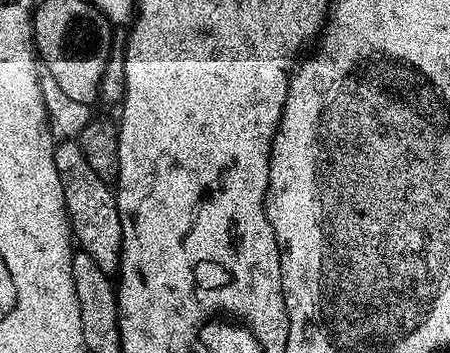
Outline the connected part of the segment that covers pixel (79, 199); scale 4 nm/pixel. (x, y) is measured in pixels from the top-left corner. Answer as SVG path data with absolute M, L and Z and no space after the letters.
M58 142L53 148L53 156L55 169L59 169L59 177L65 186L65 208L76 246L88 253L105 275L116 276L121 265L123 233L114 188L101 179L99 173L91 169L91 165L87 165L87 157L83 157L80 142Z

